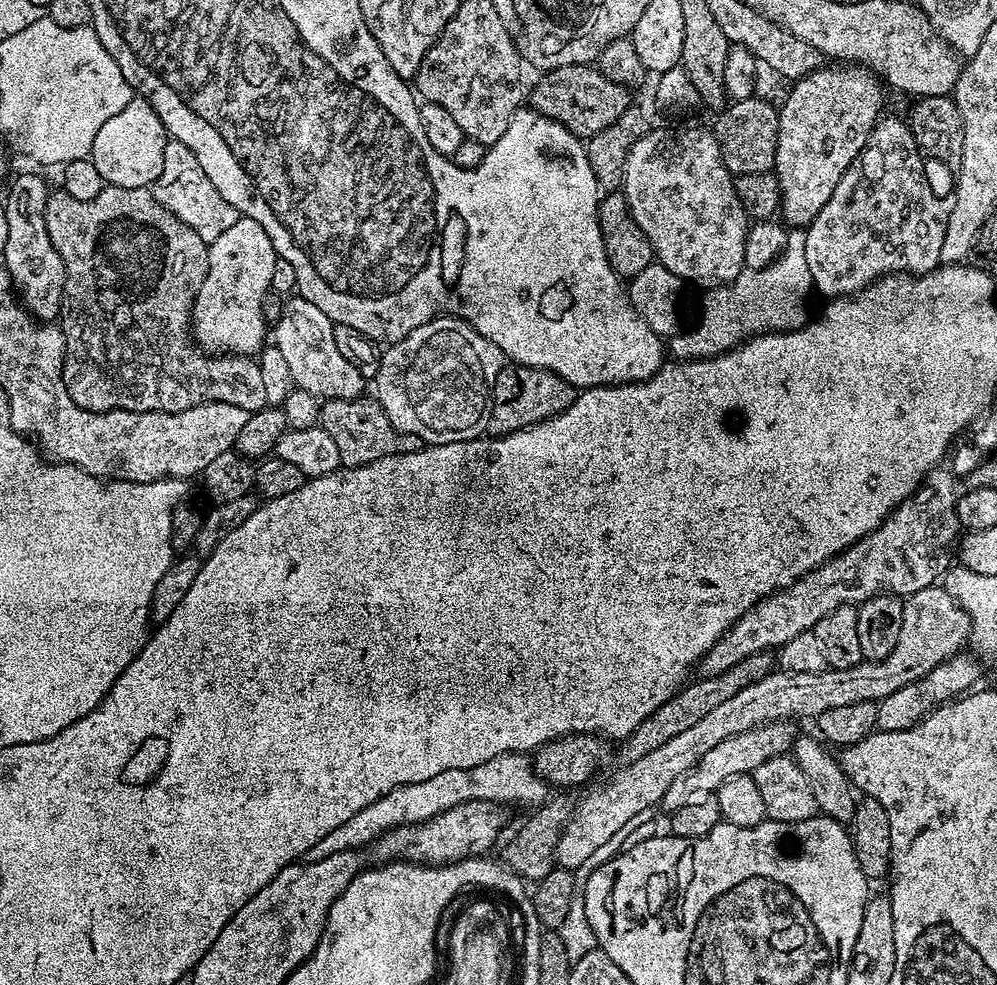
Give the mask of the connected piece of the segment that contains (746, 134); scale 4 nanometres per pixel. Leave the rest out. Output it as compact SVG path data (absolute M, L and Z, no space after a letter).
M753 94L745 100L732 100L727 105L728 117L714 125L716 141L720 143L722 162L733 177L742 174L769 172L775 167L779 109Z

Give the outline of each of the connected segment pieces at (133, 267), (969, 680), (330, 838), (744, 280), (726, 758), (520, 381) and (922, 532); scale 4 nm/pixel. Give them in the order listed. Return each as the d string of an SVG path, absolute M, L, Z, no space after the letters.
M106 186L93 200L79 200L63 190L49 191L46 202L46 234L50 234L50 242L54 242L54 250L58 250L58 258L62 258L66 270L64 283L64 297L58 317L58 327L64 336L64 365L62 378L70 398L78 402L91 412L113 412L126 410L127 412L177 412L190 410L190 406L202 406L210 402L230 402L230 406L242 406L248 413L257 412L269 407L266 402L262 370L259 363L252 356L237 356L235 354L208 354L194 343L190 335L190 321L192 308L196 305L196 295L200 293L202 282L206 278L208 269L208 243L190 226L183 224L174 214L170 214L147 188L114 188Z
M961 650L951 660L943 660L930 674L910 682L910 686L902 686L902 690L894 690L882 701L879 701L876 709L876 728L882 732L897 732L906 730L920 723L933 708L947 704L949 700L955 700L977 687L976 679L980 676L981 661L975 655Z
M518 752L498 754L498 758L490 758L490 762L482 762L480 766L442 770L442 774L426 778L426 782L410 782L406 786L390 790L390 794L382 794L378 802L370 802L370 806L358 810L358 814L354 814L350 822L342 822L338 830L330 830L330 834L326 834L322 842L314 842L314 846L308 851L307 859L321 860L330 854L363 849L363 844L371 845L381 834L392 828L400 828L403 824L425 824L439 812L445 812L466 802L539 806L544 803L549 792L549 785L537 774L527 755Z
M792 228L784 251L780 253L770 266L762 270L747 269L738 274L728 284L720 284L717 288L707 289L700 300L700 317L696 325L687 332L681 330L667 341L666 348L673 352L676 360L705 360L708 356L717 356L738 344L743 344L750 336L758 336L762 332L791 332L794 328L802 328L808 323L808 299L814 296L810 266L806 262L806 231L802 228Z
M790 720L762 724L742 734L734 734L734 738L726 738L726 742L718 742L714 750L702 754L702 758L698 758L698 762L694 762L690 770L678 774L678 778L670 782L666 794L659 802L659 807L665 808L665 813L671 814L682 810L682 806L706 802L713 799L716 791L722 786L722 782L726 782L726 778L747 776L770 758L785 755L798 735L798 729L793 724L795 723Z
M509 363L496 375L496 381L492 384L488 432L493 437L508 436L526 426L548 420L566 410L566 406L576 401L577 395L578 390L573 384L550 370Z
M933 468L923 484L884 519L878 530L826 561L824 567L807 572L789 588L770 593L746 610L700 659L699 675L717 676L756 652L779 650L790 638L813 631L830 610L838 610L843 604L860 606L881 594L907 598L918 590L933 587L953 563L953 548L962 532L958 507L961 493L956 492L958 477L951 470L942 469Z

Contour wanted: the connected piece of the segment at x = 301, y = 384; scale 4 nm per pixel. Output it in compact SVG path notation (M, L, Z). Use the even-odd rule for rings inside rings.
M296 294L283 301L284 309L281 318L274 324L276 340L274 346L282 350L287 365L290 366L293 385L310 394L319 397L321 401L346 398L352 400L356 396L365 395L366 377L346 358L342 358L338 346L334 346L333 322L314 306L314 302L305 300L303 296ZM293 299L293 300L292 300Z

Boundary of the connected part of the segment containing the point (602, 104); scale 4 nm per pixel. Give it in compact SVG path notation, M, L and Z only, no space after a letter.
M592 64L562 66L543 73L544 76L532 88L530 107L554 122L564 124L575 136L591 138L598 135L606 126L618 122L626 110L633 107L633 93L618 82L610 82L599 67Z

